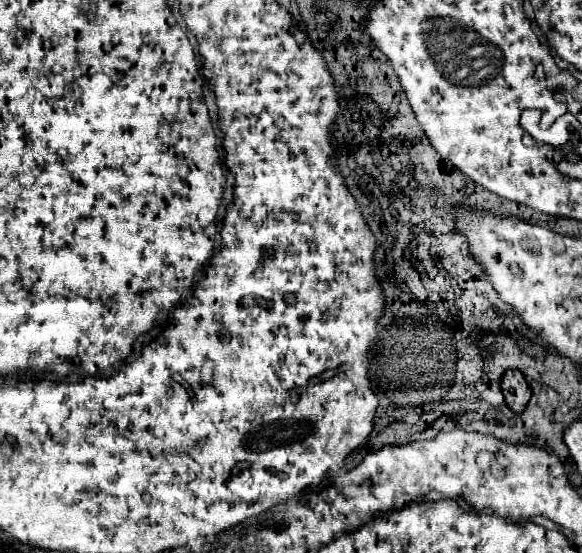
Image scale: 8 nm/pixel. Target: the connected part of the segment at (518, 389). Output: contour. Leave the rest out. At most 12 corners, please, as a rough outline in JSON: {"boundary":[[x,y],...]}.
{"boundary":[[507,370],[501,392],[513,412],[523,412],[531,388],[519,370]]}

